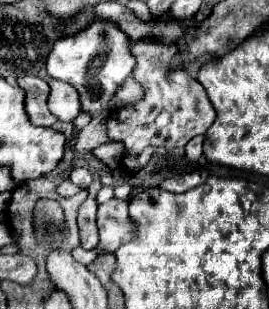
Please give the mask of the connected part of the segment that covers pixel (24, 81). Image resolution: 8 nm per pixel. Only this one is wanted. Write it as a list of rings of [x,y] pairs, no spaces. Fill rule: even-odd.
[[[19,77],[17,79],[19,87],[25,91],[25,111],[29,115],[29,121],[33,125],[41,127],[53,127],[55,125],[55,115],[47,109],[47,95],[49,95],[49,85],[39,79],[39,77]]]

